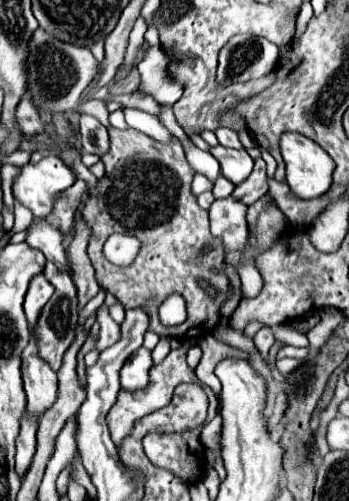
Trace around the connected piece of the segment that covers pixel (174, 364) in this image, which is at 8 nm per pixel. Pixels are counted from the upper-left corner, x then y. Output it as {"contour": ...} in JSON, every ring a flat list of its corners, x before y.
{"contour":[[184,342,180,348,172,350,168,354,168,358,160,366,152,366,152,370,150,370,150,382,148,382,148,386,144,390,138,390,136,394,128,394,128,392,120,390,116,404,110,408,110,412,106,416,106,422,108,422,108,428,110,428,110,436,112,436,112,442,116,446,120,446,120,442,130,434,130,430,134,428,134,424,142,416,146,416,146,414,150,414,150,412,154,412,154,410,170,404,174,388,178,384,182,384,182,382,200,384,198,378,196,378,196,374,194,374,194,370,186,364,186,350,188,350,188,342]]}

